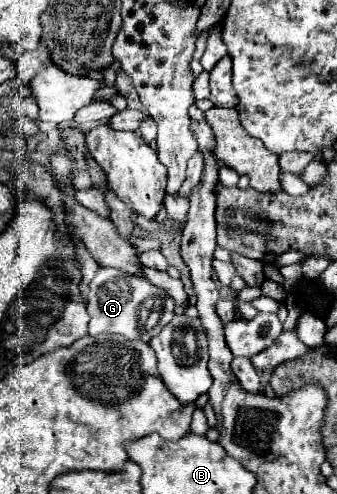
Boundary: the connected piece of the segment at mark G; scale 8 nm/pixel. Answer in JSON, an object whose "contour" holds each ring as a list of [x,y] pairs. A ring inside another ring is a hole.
{"contour":[[[103,267],[95,273],[93,281],[89,283],[87,299],[89,299],[87,313],[91,315],[89,335],[121,333],[127,339],[141,339],[145,343],[173,319],[173,309],[175,309],[173,299],[163,289],[151,285],[145,277],[127,275],[121,273],[119,269],[109,269],[109,267]],[[145,305],[151,305],[149,317],[141,315]]]}

